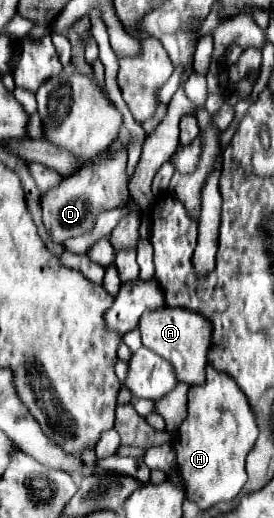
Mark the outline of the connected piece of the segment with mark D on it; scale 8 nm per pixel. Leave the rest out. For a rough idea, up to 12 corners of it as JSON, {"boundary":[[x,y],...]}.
{"boundary":[[121,135],[113,159],[41,195],[55,243],[89,233],[93,219],[131,201]]}

